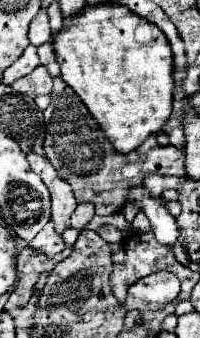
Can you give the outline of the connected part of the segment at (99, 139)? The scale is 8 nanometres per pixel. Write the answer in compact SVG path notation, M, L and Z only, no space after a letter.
M54 78L54 90L50 96L52 102L44 110L44 154L58 170L60 178L72 186L76 200L92 202L96 206L96 214L104 216L120 212L126 202L126 190L140 186L146 174L156 172L160 176L184 176L184 152L174 146L158 146L156 136L150 136L136 152L114 152L112 144L104 138L78 94L62 78Z

